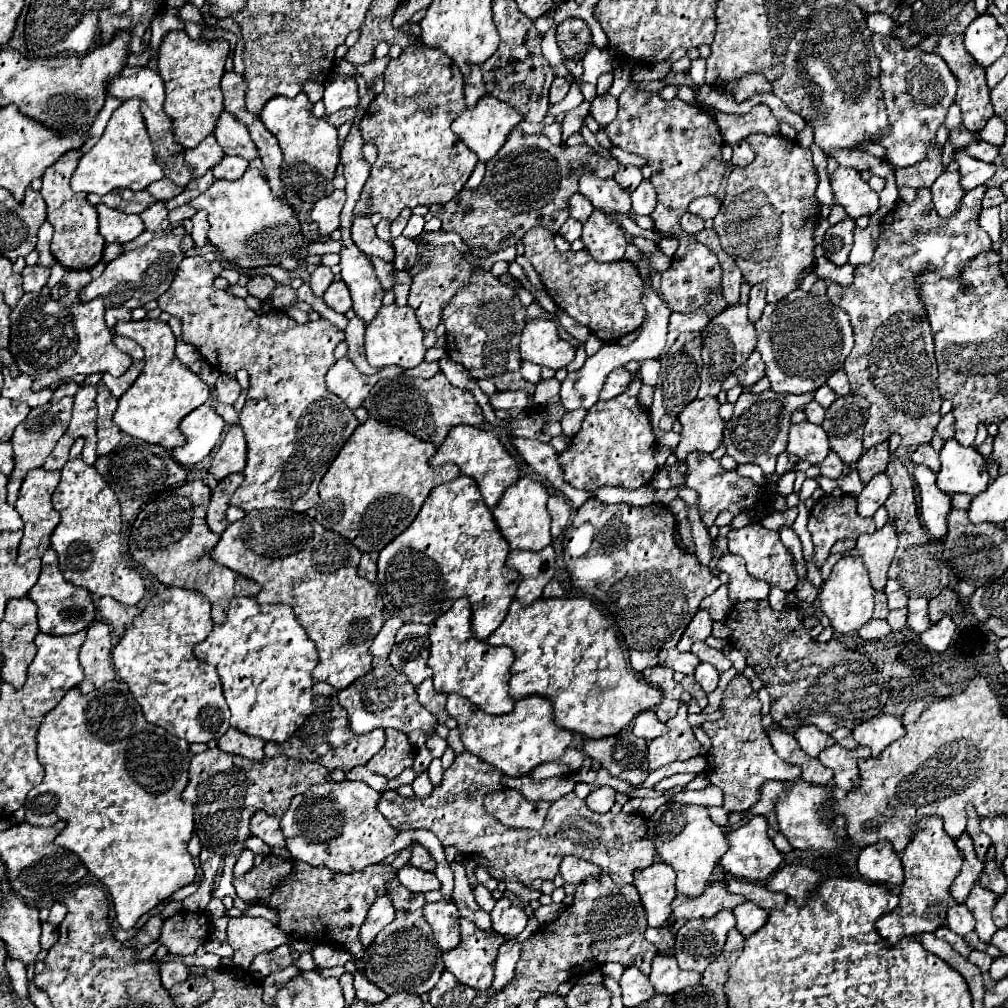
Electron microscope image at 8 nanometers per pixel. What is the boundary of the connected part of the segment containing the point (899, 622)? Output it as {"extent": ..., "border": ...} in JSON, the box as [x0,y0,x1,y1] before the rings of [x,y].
{"extent":[886,607,908,631],"border":[[[904,607],[904,609],[896,609],[896,611],[890,611],[890,613],[888,613],[886,621],[890,623],[892,631],[898,631],[898,629],[902,629],[902,627],[906,625],[906,615],[908,615],[906,607]]]}

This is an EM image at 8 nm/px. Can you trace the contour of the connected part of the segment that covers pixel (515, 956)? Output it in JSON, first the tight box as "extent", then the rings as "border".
{"extent":[492,939,522,991],"border":[[[508,939],[506,943],[500,945],[498,949],[498,959],[496,959],[496,971],[494,971],[494,981],[492,981],[492,989],[500,991],[506,983],[510,983],[516,963],[522,955],[522,943],[518,943],[518,939]]]}

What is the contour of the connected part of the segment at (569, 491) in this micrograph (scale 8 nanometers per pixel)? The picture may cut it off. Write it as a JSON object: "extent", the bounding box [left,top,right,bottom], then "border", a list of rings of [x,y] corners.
{"extent":[512,437,592,509],"border":[[[514,437],[512,439],[514,447],[520,451],[520,455],[524,457],[524,461],[542,477],[546,477],[556,491],[560,491],[576,509],[590,499],[592,495],[574,489],[570,483],[564,481],[564,471],[558,463],[558,453],[554,451],[554,447],[550,443],[540,443],[536,439],[522,439],[522,437]]]}

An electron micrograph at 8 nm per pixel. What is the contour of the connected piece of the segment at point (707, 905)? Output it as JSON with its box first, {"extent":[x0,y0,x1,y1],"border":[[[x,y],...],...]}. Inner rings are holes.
{"extent":[668,883,746,923],"border":[[[712,883],[696,899],[676,895],[676,899],[672,901],[672,915],[670,915],[668,923],[674,923],[678,919],[708,919],[708,917],[716,915],[718,911],[734,909],[736,905],[740,905],[744,901],[746,901],[744,895],[728,893],[728,891],[724,891],[724,887],[720,887],[720,883]]]}

